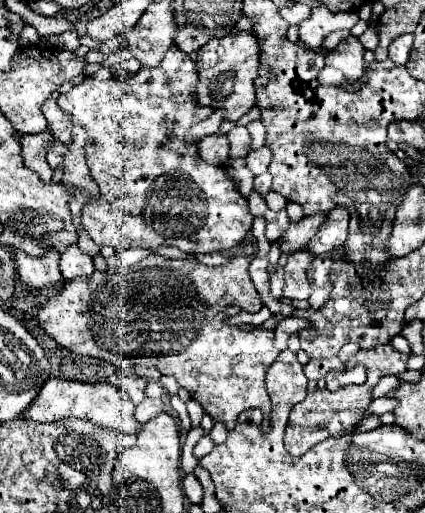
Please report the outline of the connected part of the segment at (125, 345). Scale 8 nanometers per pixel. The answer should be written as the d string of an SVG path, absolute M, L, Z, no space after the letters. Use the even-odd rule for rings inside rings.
M233 256L231 266L223 268L209 268L183 260L155 260L139 272L125 274L119 270L95 270L89 278L65 282L61 292L43 298L37 320L59 346L73 354L93 356L111 362L117 368L155 366L161 374L175 376L179 386L185 388L215 422L223 422L227 430L235 426L235 418L241 412L259 408L264 416L261 430L267 434L271 429L271 400L265 390L265 372L279 356L273 344L274 331L262 325L253 326L251 330L233 330L229 328L229 316L225 314L225 308L233 302L241 306L241 312L257 312L263 306L261 296L249 277L249 263L243 256Z

